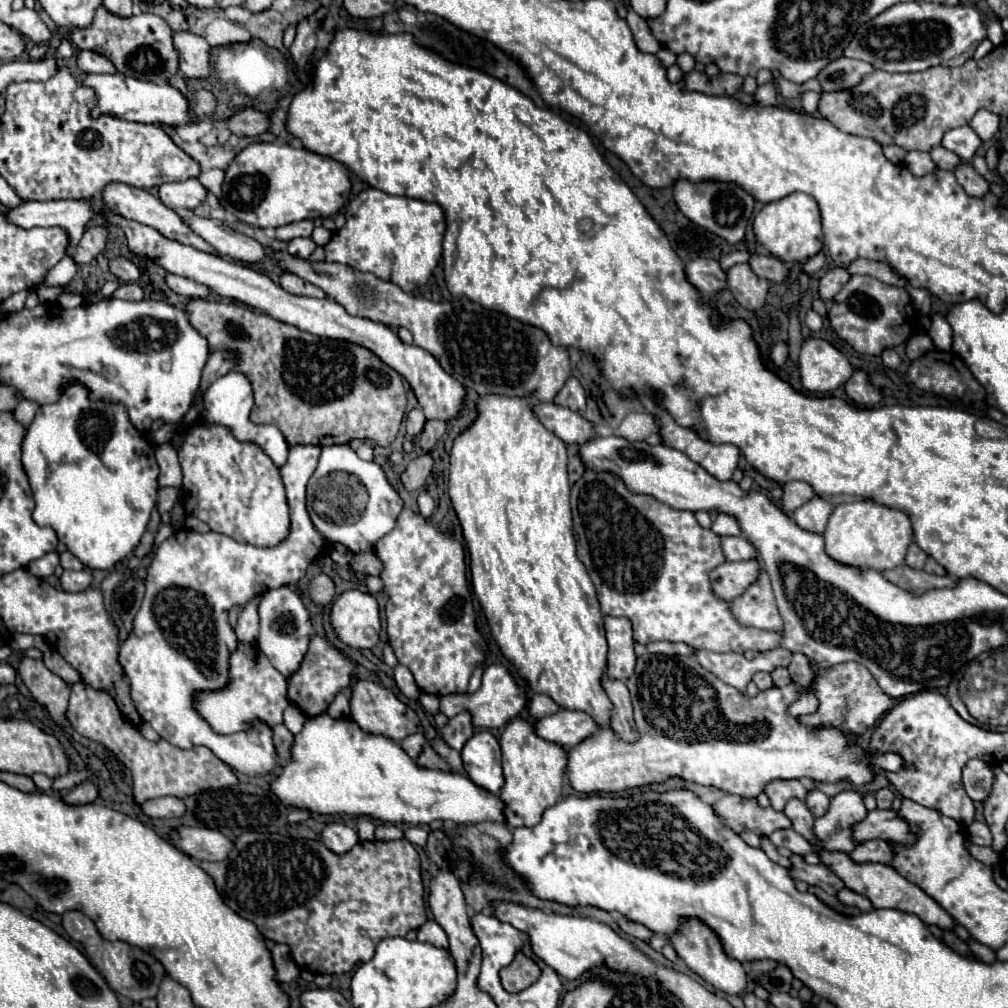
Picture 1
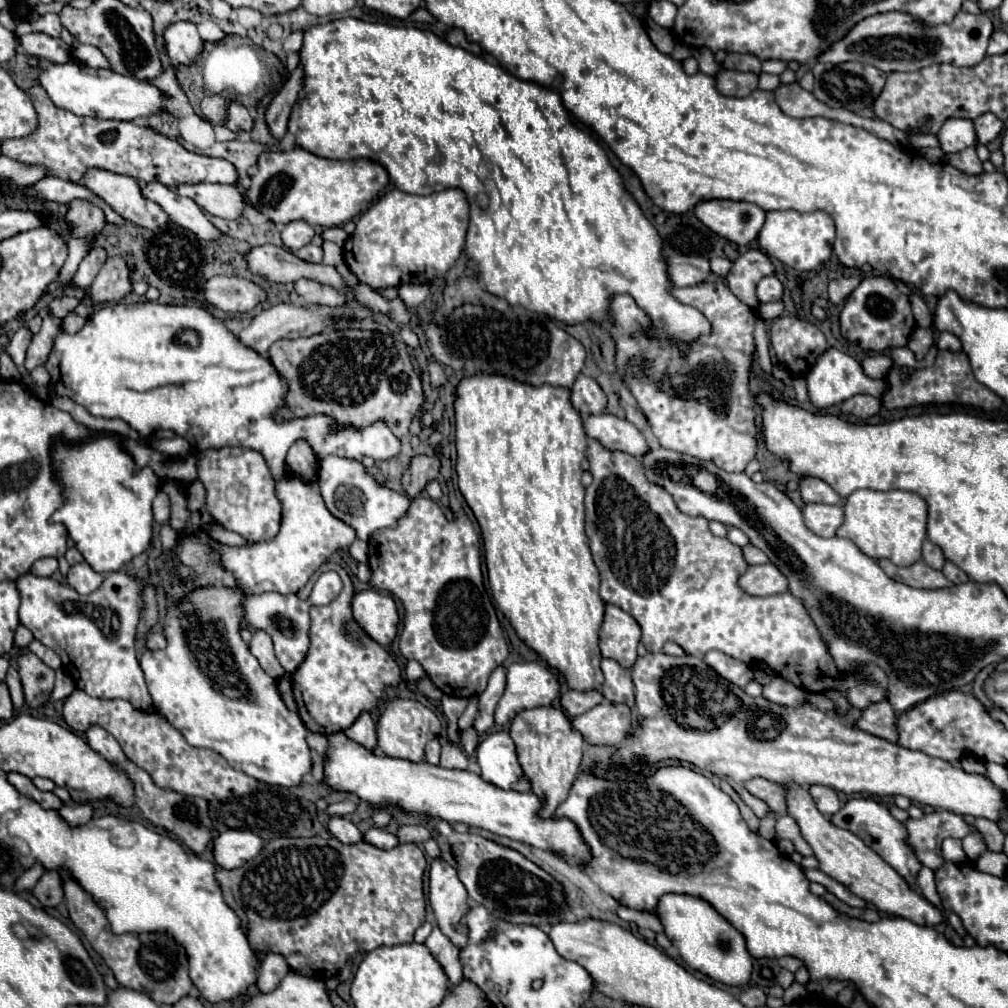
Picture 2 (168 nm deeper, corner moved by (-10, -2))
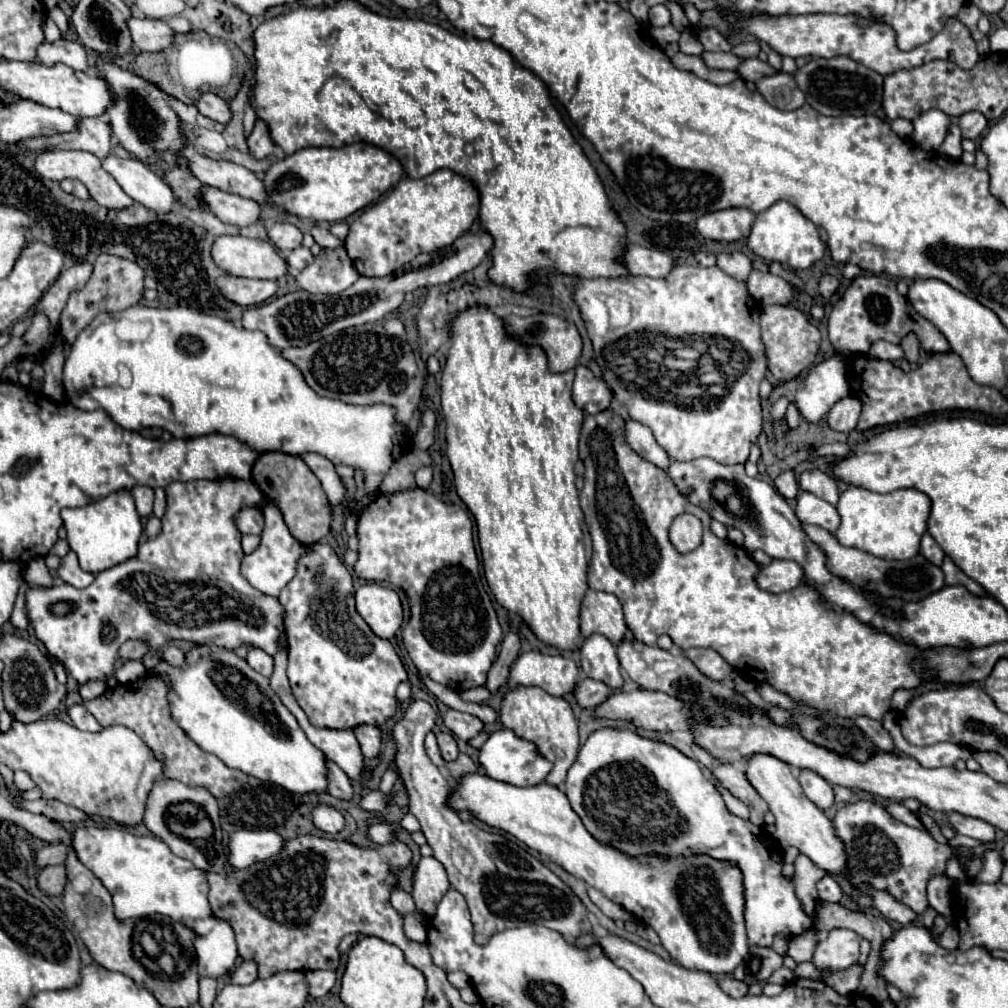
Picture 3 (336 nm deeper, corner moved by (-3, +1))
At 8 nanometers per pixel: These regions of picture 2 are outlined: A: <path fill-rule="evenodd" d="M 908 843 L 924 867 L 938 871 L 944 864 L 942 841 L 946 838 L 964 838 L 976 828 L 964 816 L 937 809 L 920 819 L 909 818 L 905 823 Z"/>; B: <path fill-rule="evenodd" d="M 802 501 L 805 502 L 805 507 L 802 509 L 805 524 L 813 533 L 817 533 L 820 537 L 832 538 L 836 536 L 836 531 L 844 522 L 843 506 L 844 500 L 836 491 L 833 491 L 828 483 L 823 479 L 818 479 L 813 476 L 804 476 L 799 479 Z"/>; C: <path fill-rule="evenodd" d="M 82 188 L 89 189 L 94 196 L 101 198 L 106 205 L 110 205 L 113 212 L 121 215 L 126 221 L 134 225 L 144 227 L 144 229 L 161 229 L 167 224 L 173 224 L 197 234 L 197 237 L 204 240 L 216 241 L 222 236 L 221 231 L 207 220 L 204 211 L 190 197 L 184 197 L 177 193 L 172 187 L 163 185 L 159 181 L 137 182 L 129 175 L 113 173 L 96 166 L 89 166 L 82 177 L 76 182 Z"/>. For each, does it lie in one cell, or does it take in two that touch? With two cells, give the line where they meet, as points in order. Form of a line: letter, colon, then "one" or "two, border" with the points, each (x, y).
A: one
B: two, border (806, 504), (808, 502), (823, 502), (841, 505)
C: two, border (139, 182), (140, 193), (146, 199), (155, 203), (170, 223)

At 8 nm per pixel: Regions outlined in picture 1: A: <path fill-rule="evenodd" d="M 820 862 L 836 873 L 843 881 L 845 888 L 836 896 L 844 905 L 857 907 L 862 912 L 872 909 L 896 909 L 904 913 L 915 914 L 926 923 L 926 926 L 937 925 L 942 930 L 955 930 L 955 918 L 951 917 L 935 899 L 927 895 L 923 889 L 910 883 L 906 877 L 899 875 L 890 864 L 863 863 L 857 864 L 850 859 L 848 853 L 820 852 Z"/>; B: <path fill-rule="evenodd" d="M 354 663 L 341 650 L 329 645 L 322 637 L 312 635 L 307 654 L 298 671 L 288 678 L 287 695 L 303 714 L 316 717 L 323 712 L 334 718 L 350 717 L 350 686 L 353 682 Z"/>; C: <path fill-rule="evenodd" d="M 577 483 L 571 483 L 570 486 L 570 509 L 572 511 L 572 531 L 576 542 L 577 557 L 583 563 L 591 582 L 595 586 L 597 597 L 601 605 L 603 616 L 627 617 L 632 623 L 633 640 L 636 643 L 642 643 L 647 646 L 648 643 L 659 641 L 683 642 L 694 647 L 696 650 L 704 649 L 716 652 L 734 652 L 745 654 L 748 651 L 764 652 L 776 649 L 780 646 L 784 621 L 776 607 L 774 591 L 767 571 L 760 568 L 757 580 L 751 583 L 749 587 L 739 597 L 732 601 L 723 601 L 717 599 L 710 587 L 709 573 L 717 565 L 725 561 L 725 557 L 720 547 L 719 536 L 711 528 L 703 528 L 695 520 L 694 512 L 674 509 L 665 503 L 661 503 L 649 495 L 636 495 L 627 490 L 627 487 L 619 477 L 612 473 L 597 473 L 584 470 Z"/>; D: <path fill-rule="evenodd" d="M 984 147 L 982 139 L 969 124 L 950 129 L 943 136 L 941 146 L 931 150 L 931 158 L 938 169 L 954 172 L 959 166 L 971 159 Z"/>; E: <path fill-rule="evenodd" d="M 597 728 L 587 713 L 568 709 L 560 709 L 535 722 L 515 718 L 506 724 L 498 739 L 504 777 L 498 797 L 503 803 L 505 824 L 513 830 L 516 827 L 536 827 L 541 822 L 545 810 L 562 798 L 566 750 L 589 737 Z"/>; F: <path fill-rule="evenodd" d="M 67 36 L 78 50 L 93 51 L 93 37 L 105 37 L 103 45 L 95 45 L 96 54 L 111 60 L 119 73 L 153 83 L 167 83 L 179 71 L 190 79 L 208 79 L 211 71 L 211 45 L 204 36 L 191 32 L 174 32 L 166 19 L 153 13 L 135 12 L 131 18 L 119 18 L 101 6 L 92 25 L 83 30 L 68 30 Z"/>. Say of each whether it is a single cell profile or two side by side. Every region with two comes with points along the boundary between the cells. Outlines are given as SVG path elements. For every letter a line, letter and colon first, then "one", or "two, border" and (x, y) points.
A: two, border (845, 888), (850, 888), (862, 894), (871, 903), (873, 908)
B: two, border (348, 691), (340, 691), (327, 704), (325, 707), (326, 711)
C: two, border (729, 602), (728, 608), (732, 616), (742, 626), (753, 626), (762, 630), (781, 632)
D: two, border (941, 146), (952, 150), (967, 162)
E: two, border (534, 722), (532, 725), (533, 730), (539, 736), (559, 744), (565, 750)
F: two, border (174, 32), (173, 43), (177, 49), (178, 68), (180, 70)

